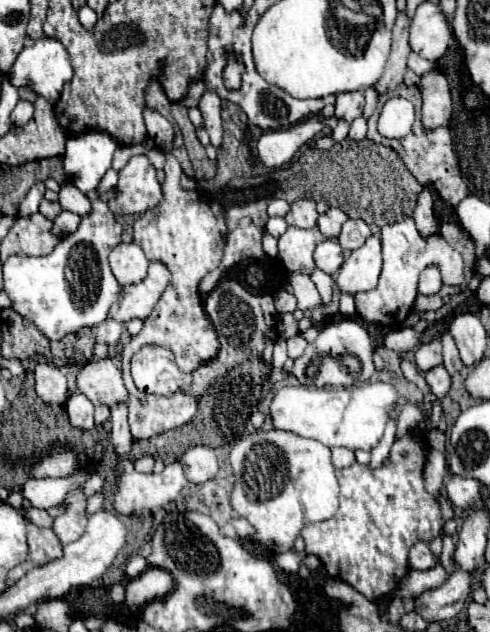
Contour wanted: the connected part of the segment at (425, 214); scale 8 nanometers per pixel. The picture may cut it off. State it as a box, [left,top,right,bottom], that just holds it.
[414,183,440,235]

